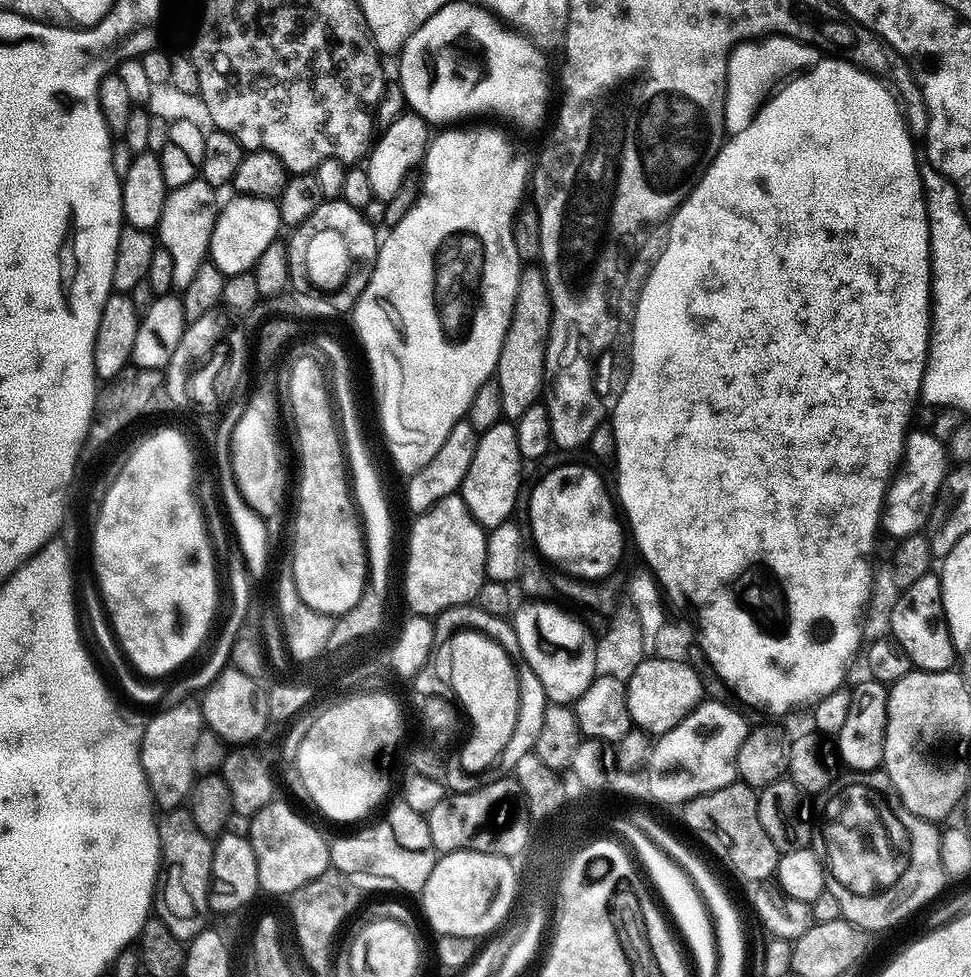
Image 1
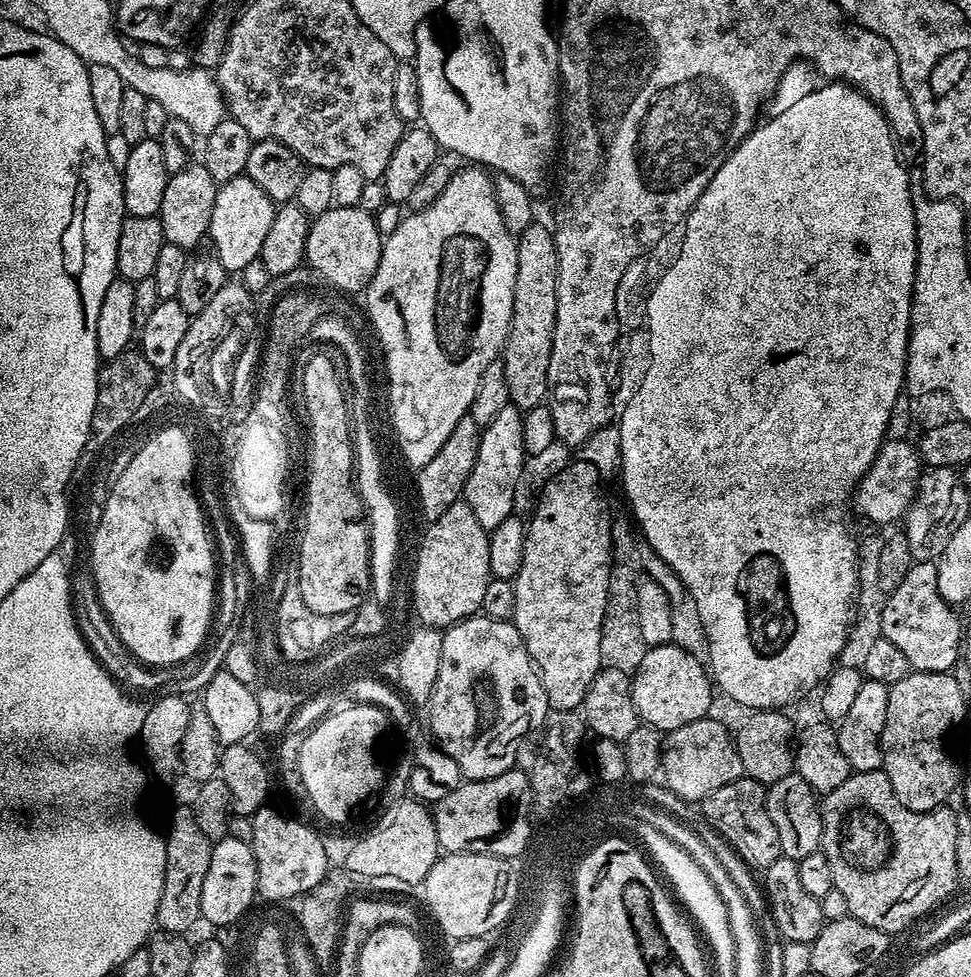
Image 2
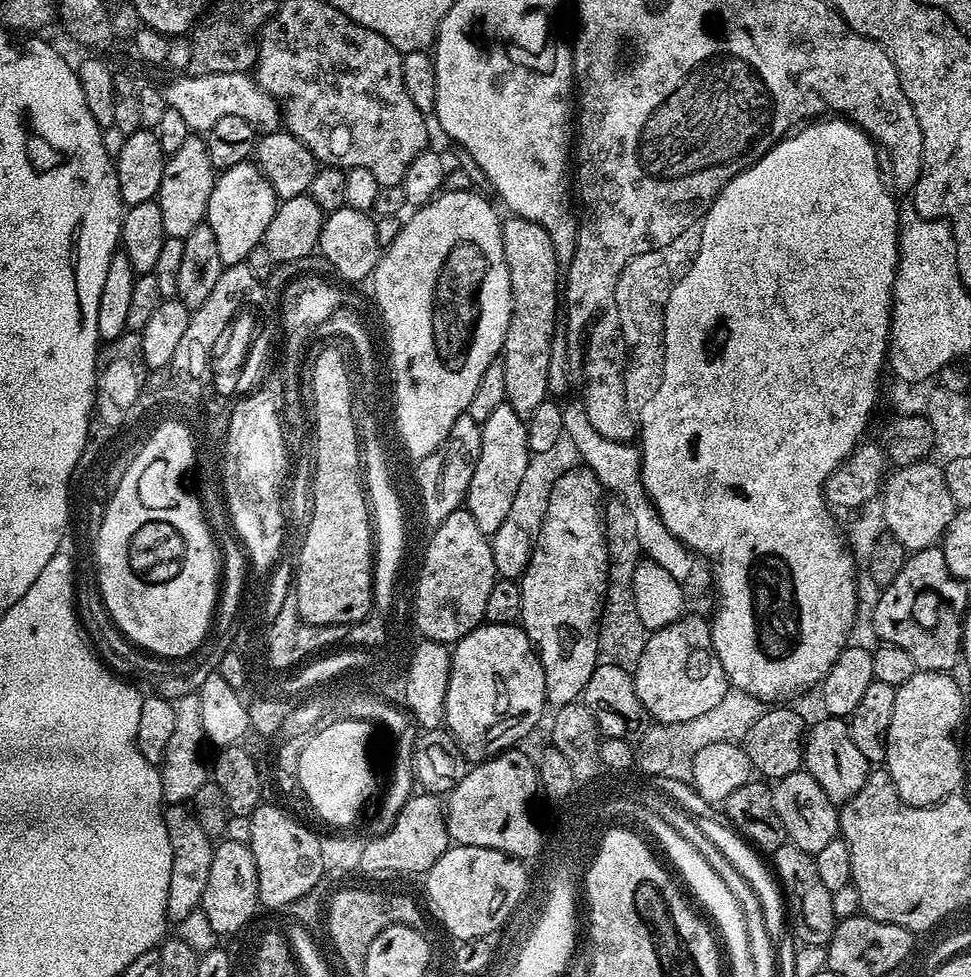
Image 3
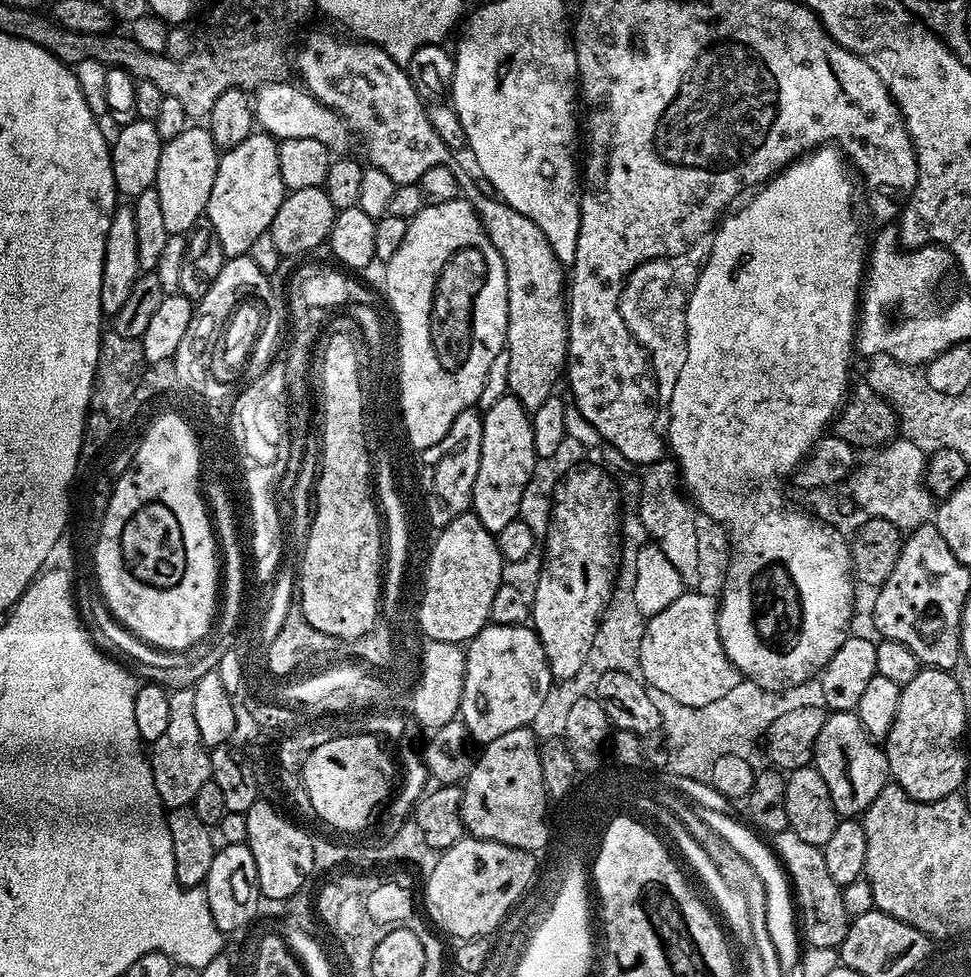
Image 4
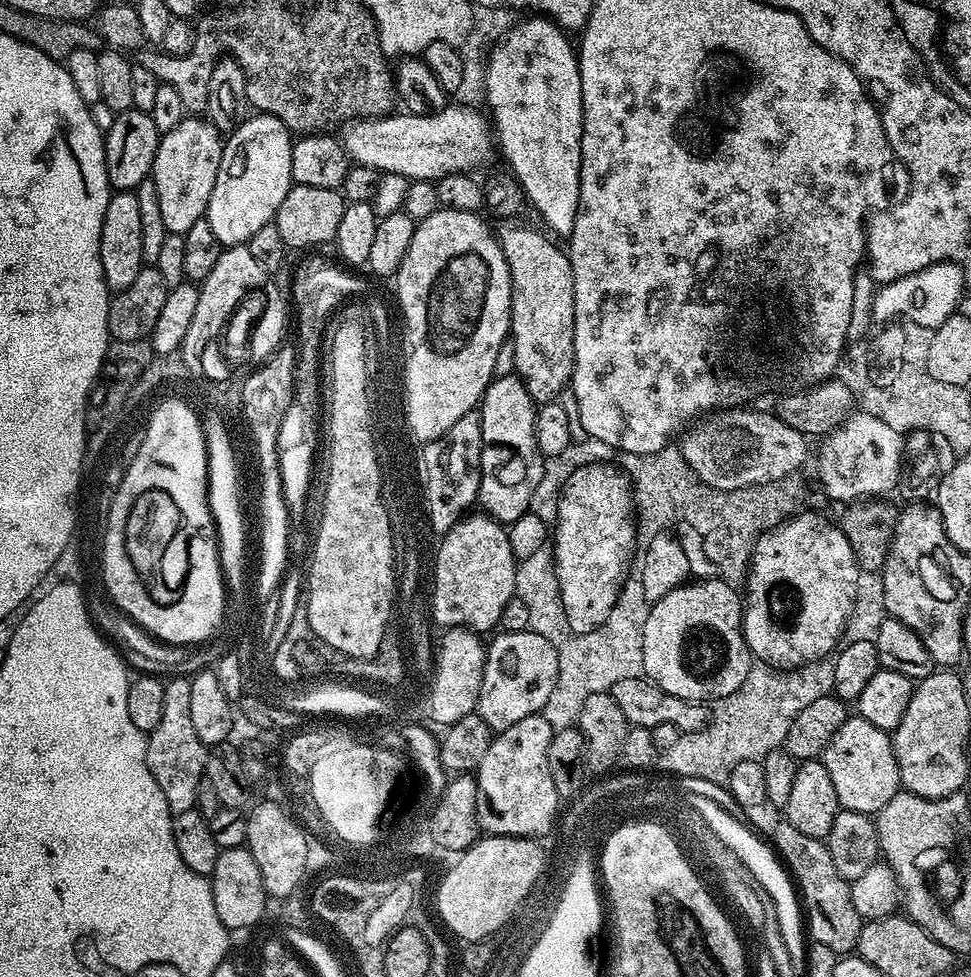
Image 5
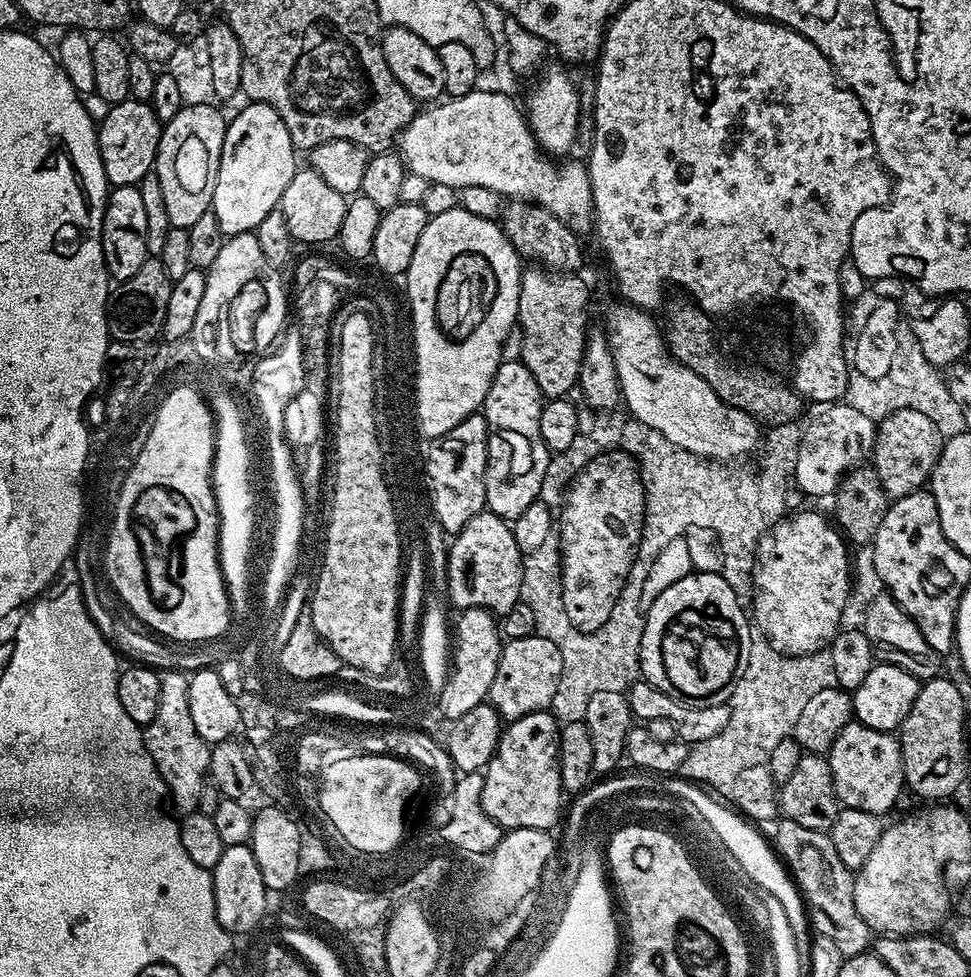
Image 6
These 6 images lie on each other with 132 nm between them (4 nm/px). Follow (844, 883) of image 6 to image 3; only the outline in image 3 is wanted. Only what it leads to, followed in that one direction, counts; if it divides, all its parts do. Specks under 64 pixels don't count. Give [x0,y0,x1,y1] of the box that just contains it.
[770,843,838,945]

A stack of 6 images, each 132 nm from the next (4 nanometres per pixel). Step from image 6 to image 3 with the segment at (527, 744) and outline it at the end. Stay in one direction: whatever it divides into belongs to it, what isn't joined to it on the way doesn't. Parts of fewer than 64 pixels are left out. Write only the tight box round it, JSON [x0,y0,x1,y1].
[446,750,538,856]

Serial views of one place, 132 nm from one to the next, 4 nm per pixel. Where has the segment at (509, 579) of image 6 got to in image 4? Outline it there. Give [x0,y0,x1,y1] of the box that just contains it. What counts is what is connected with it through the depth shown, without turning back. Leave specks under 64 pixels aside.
[421,510,505,645]

